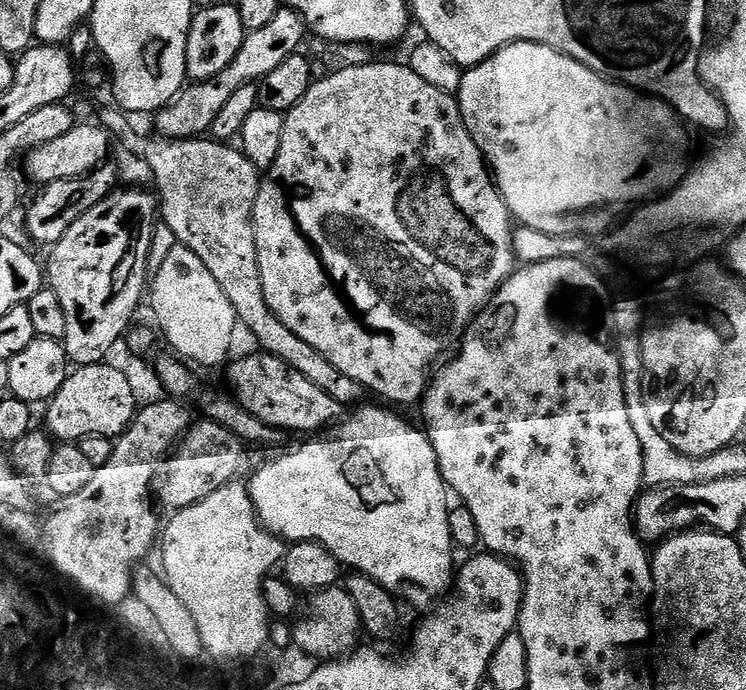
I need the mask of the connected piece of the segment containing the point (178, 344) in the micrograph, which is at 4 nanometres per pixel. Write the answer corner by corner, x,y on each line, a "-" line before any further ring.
181,246
172,248
164,261
155,265
154,274
155,271
156,277
152,276
150,280
152,312
156,315
155,327
164,331
169,346
173,348
169,349
193,365
205,364
208,368
223,365
229,359
228,351
232,348
236,328
238,332
238,321
234,306
214,282
213,275
193,250

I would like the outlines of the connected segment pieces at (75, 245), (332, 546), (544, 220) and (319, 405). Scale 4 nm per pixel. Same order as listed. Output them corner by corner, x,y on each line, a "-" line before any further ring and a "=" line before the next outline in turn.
117,187
102,202
98,202
98,206
94,206
90,210
86,210
86,214
82,214
82,218
78,218
78,222
74,222
74,226
70,226
70,230
66,230
66,234
62,234
62,238
57,244
51,245
48,256
48,264
46,260
46,284
47,287
54,290
54,294
58,294
58,302
62,302
62,311
66,314
66,334
63,338
64,349
68,355
69,361
73,365
83,366
85,364
99,364
105,359
104,356
116,343
125,339
126,333
129,331
130,325
133,323
132,315
136,312
136,307
140,304
140,299
146,296
146,279
150,270
150,251
152,249
152,232
156,229
158,223
158,200
151,191
143,192
140,188
123,188
=
360,406
355,410
349,411
339,423
329,427
323,434
316,434
311,438
305,439
308,441
306,441
301,448
296,448
293,452
288,452
285,456
280,456
277,460
272,460
269,464
262,465
261,468
253,474
252,484
250,483
252,507
256,513
257,520
259,520
260,523
264,525
265,530
272,533
272,535
280,537
280,539
285,542
321,544
345,569
352,568
348,570
362,576
367,576
368,579
383,586
397,601
403,602
403,600
405,600
406,603
413,604
416,608
428,610
431,609
454,584
454,564
452,568
452,528
448,525
449,493
446,491
446,485
440,473
438,462
436,461
434,446
428,440
427,435
425,435
417,425
416,429
414,425
407,424
402,417
395,416
395,414
392,413
395,411
393,411
391,407
364,407
365,406
=
523,40
517,44
507,44
504,48
500,48
490,58
486,58
481,64
475,64
473,68
464,72
458,99
460,113
464,115
464,121
470,134
476,139
476,145
488,162
488,167
496,182
496,189
500,191
501,198
506,202
509,213
520,224
530,226
534,230
542,230
542,234
574,236
587,233
589,231
587,228
594,227
603,218
604,211
608,207
624,208
627,204
636,206
641,202
651,201
661,194
671,192
686,175
684,132
680,129
682,124
676,113
664,101
647,94
641,94
623,84
618,84
616,81
608,79
607,76
599,76
582,62
578,62
545,44
535,44
529,40
=
256,350
253,356
234,360
227,365
228,384
232,387
230,396
254,418
266,422
266,426
278,428
284,434
288,432
316,434
335,425
345,415
345,405
334,402
334,398
330,398
326,390
314,386
310,378
298,374
298,370
290,370
286,362
269,356
263,350

